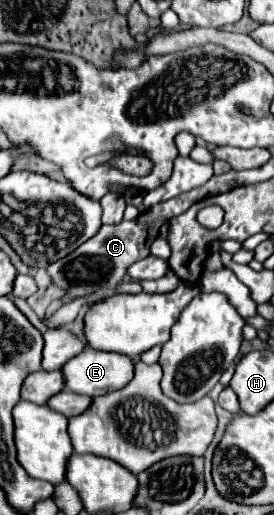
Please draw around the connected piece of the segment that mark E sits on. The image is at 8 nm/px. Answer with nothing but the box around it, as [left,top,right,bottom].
[61,348,133,398]

